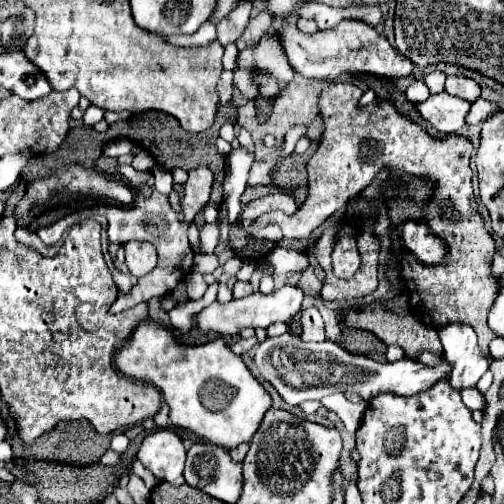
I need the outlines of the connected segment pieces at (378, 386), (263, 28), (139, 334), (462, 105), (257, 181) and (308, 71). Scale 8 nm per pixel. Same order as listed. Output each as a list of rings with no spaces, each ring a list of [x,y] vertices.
[[[285,333],[283,337],[269,337],[265,343],[257,347],[255,363],[261,375],[277,389],[281,399],[289,405],[299,405],[307,399],[323,399],[327,391],[343,391],[353,393],[365,403],[379,393],[397,393],[409,397],[413,393],[427,391],[437,381],[451,375],[451,363],[441,357],[441,363],[429,367],[421,361],[413,361],[403,357],[395,363],[377,363],[367,359],[365,355],[355,355],[345,351],[341,345],[323,341],[323,343],[303,343],[299,337]]]
[[[261,13],[261,15],[257,15],[255,19],[249,21],[245,33],[243,33],[241,39],[237,41],[239,51],[249,49],[249,47],[253,47],[253,45],[259,45],[259,41],[261,41],[263,35],[267,35],[267,33],[271,33],[271,17],[269,17],[267,13]]]
[[[153,319],[133,329],[131,337],[115,351],[113,363],[121,375],[149,383],[163,393],[169,405],[169,419],[175,427],[189,429],[225,449],[251,441],[271,407],[269,393],[223,339],[203,345],[183,345],[177,341],[171,325]]]
[[[445,91],[431,95],[427,101],[415,105],[415,109],[421,113],[421,117],[445,135],[453,135],[465,125],[465,115],[467,115],[469,107],[471,105],[467,101],[453,97]]]
[[[255,161],[249,173],[249,185],[269,185],[272,182],[271,172],[275,166],[275,161],[257,162]]]
[[[283,21],[277,29],[279,43],[283,45],[283,51],[287,53],[287,61],[293,67],[293,71],[301,73],[303,77],[315,77],[315,79],[335,79],[343,73],[367,73],[377,77],[407,77],[413,71],[413,63],[407,61],[397,49],[393,49],[383,35],[379,35],[373,27],[365,25],[363,21],[343,21],[331,31],[321,33],[301,33],[295,25],[289,21]]]

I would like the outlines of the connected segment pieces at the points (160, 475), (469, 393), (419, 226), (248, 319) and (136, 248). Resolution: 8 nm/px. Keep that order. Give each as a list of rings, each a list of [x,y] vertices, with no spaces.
[[[159,429],[143,439],[137,459],[159,479],[173,485],[183,485],[185,467],[185,447],[181,439],[169,431]]]
[[[463,389],[461,391],[461,397],[463,397],[463,403],[471,409],[471,411],[483,411],[483,405],[485,405],[485,401],[483,401],[483,395],[477,391],[477,389]]]
[[[405,221],[401,227],[401,237],[405,249],[425,265],[441,263],[447,253],[443,241],[439,241],[439,237],[435,237],[423,221]]]
[[[281,287],[269,295],[253,293],[241,299],[231,299],[225,305],[215,301],[197,315],[197,321],[201,331],[217,331],[221,335],[235,335],[245,327],[257,329],[257,327],[269,327],[271,323],[277,323],[277,321],[283,321],[283,323],[291,321],[301,311],[301,301],[303,301],[303,291],[299,287]]]
[[[147,241],[125,243],[125,263],[133,277],[143,277],[157,265],[157,251]]]

